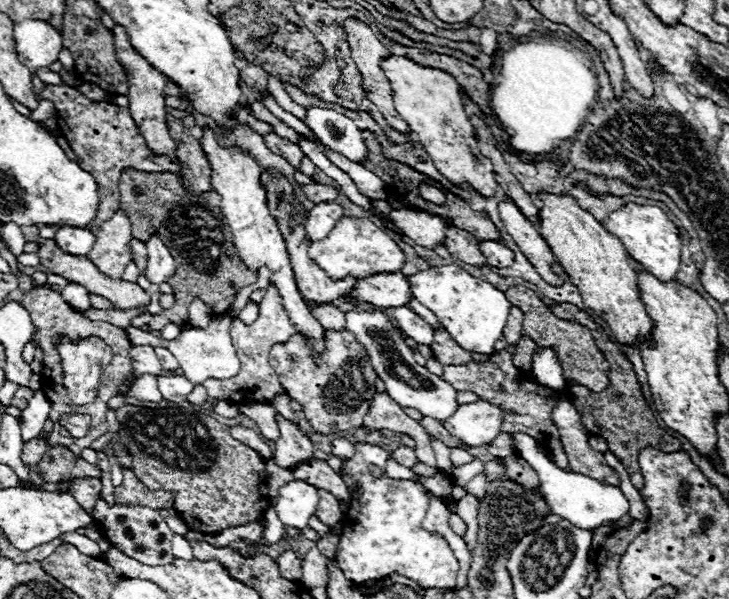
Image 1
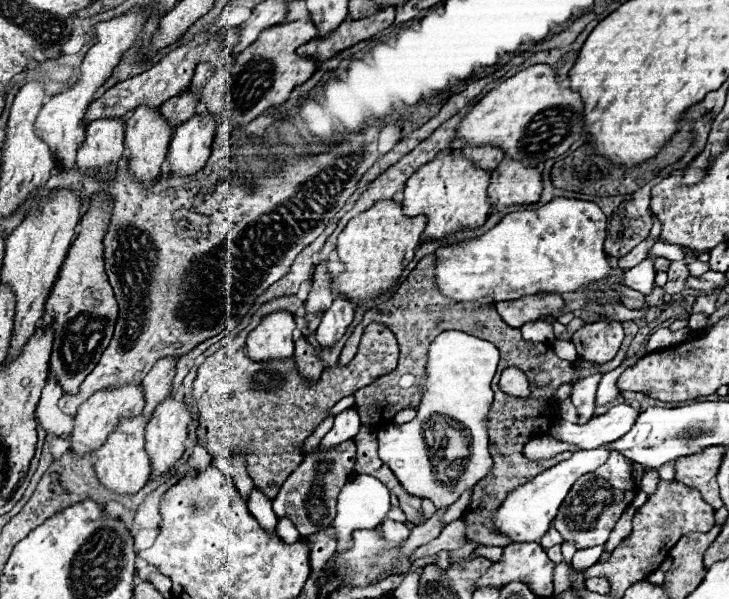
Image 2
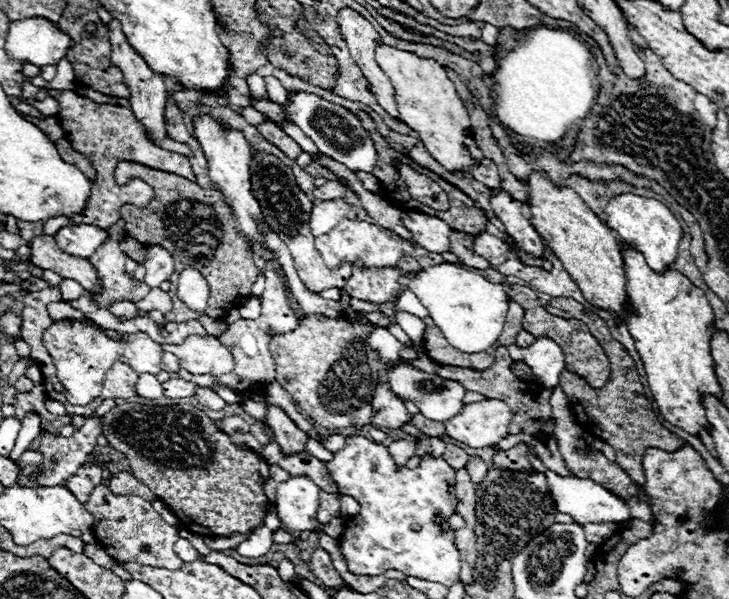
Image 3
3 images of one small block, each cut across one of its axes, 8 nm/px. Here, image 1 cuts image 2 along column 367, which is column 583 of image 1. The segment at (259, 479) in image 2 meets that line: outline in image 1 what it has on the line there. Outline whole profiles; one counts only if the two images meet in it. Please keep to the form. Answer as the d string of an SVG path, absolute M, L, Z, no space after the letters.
M510 286L506 290L506 298L510 300L510 304L518 306L524 314L522 320L522 336L528 336L530 340L534 340L534 344L538 348L554 348L558 362L562 364L562 374L566 382L578 382L594 392L602 392L608 386L608 362L602 356L602 352L596 348L594 338L590 336L590 330L570 322L570 320L562 320L556 318L550 308L536 296L536 292L532 292L530 288L524 286Z

